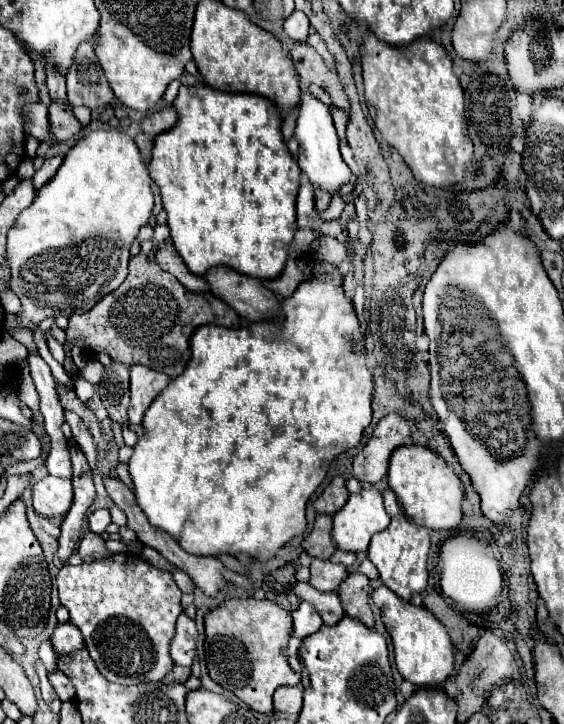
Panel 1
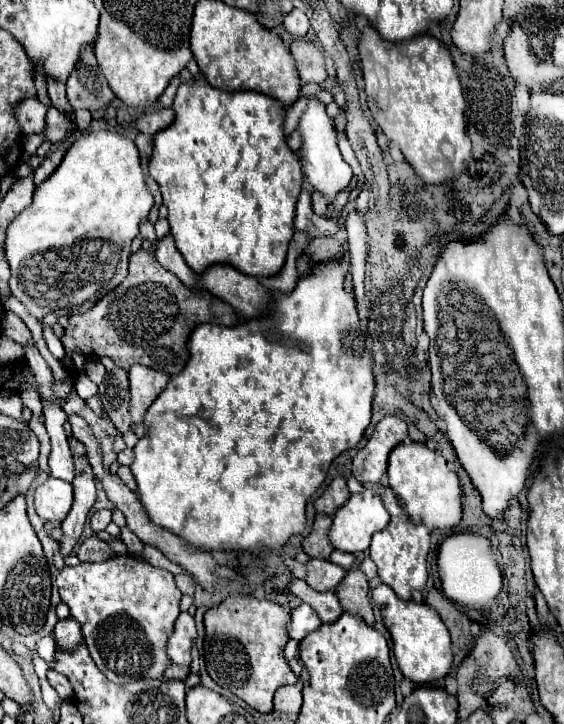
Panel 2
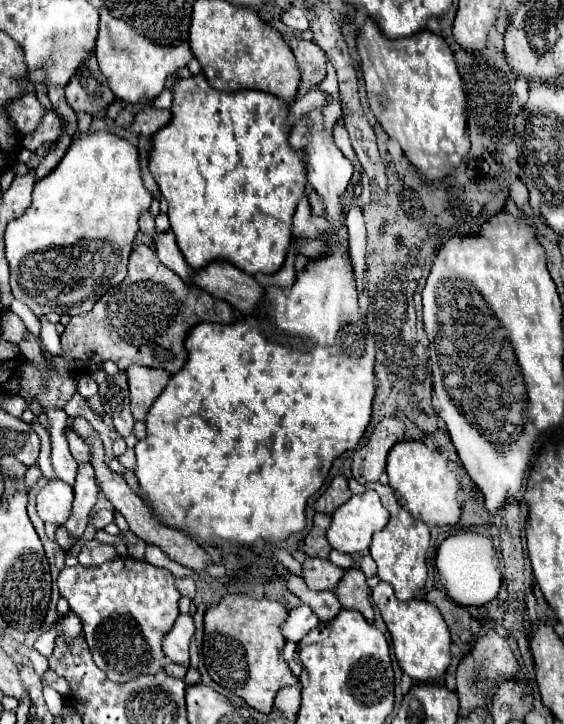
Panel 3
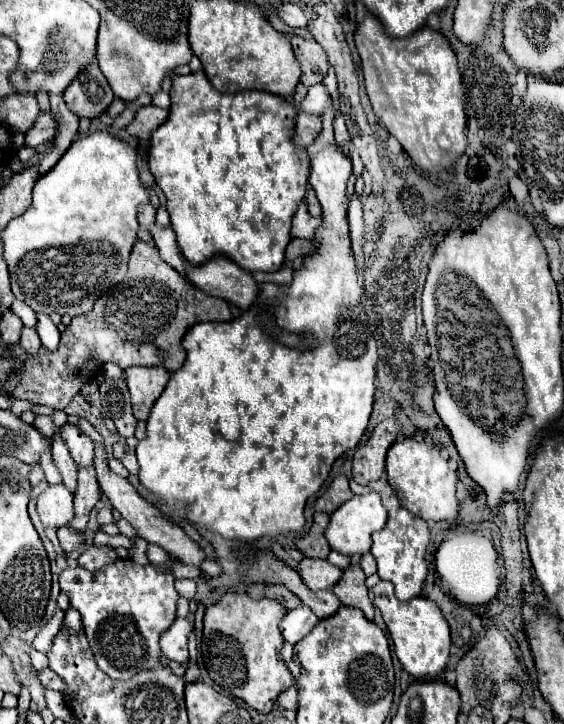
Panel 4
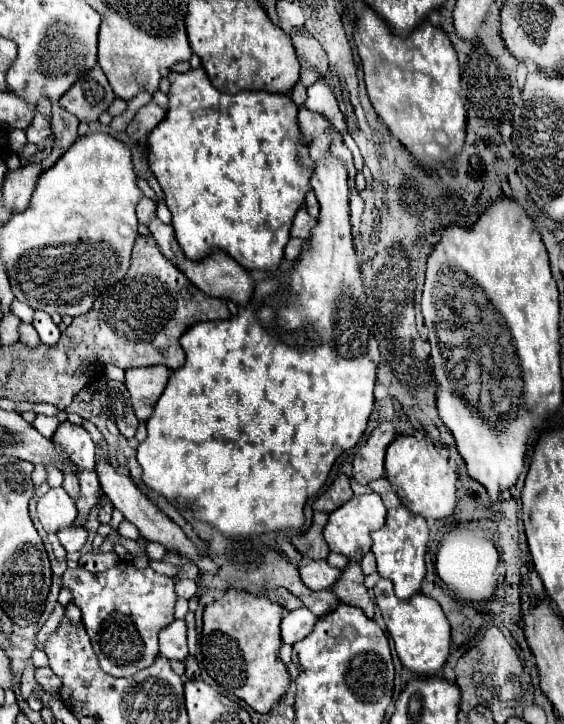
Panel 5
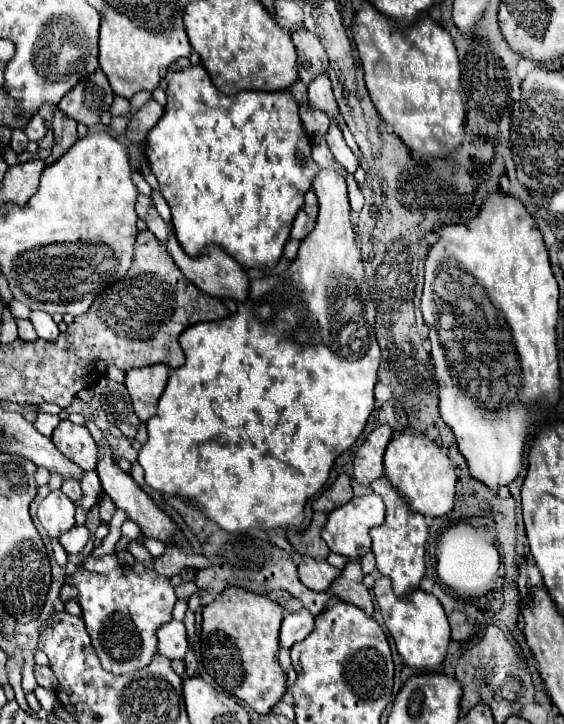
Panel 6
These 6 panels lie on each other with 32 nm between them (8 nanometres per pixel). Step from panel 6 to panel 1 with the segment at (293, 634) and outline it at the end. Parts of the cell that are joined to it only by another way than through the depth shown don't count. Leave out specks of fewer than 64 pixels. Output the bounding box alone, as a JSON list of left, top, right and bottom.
[292,602,322,638]

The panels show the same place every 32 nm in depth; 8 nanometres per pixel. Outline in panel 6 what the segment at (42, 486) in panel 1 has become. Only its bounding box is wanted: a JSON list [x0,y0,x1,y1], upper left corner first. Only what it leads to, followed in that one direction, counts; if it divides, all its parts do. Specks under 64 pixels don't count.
[38,490,76,538]

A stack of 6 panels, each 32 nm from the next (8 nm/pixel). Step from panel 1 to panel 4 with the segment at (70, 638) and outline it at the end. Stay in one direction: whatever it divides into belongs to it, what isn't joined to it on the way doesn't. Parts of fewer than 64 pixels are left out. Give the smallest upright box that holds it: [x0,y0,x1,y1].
[62,608,82,632]

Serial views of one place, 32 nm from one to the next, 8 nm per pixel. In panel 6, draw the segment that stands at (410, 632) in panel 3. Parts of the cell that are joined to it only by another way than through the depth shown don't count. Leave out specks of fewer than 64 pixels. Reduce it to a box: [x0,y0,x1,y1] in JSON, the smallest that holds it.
[372,576,450,672]

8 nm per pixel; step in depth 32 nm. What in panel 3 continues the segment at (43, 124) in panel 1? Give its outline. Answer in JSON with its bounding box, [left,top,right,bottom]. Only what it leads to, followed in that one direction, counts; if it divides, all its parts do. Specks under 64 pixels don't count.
[8,96,44,136]

